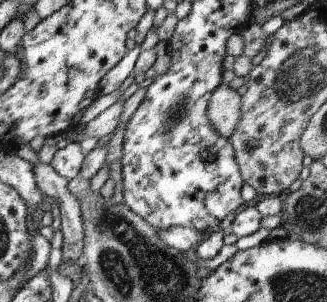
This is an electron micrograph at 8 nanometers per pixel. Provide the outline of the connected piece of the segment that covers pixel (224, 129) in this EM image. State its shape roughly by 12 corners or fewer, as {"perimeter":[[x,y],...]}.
{"perimeter":[[222,84],[207,114],[230,141],[242,116],[241,95]]}

